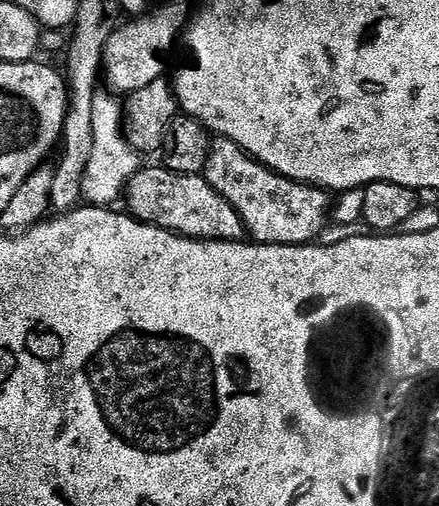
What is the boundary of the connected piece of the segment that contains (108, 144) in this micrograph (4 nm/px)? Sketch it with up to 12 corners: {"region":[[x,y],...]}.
{"region":[[94,96],[83,201],[115,207],[142,165],[122,102]]}

